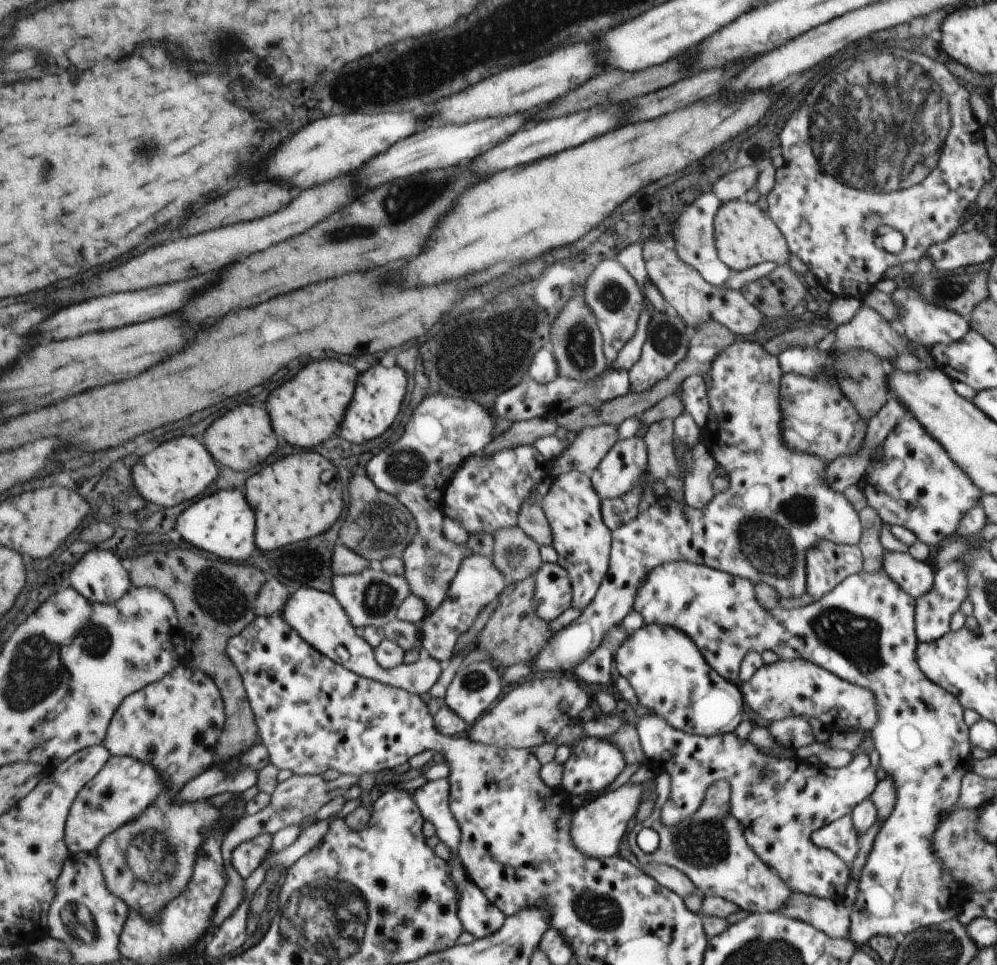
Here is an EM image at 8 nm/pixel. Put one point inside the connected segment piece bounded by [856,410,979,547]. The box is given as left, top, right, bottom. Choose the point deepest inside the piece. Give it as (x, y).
(915, 484)

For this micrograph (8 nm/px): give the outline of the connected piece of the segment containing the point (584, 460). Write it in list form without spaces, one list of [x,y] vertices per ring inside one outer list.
[[[609,424],[588,427],[580,431],[571,445],[553,460],[552,476],[556,477],[570,471],[590,474],[616,445],[617,434],[615,427]]]

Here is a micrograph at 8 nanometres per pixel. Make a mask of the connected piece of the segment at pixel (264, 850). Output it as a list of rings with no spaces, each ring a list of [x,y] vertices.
[[[261,834],[254,840],[243,842],[232,853],[232,864],[239,875],[251,877],[257,868],[264,864],[268,855],[272,852],[274,836]]]

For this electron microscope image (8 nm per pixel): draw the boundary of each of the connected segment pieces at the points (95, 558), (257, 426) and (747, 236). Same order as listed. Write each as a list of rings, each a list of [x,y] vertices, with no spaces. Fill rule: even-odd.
[[[93,550],[71,570],[70,586],[92,602],[114,604],[130,592],[130,574],[117,554]]]
[[[245,404],[241,408],[231,410],[229,414],[219,418],[217,422],[213,422],[213,426],[205,432],[203,438],[205,438],[205,444],[209,444],[209,448],[213,448],[213,456],[217,456],[217,460],[221,460],[221,464],[237,468],[237,471],[257,468],[269,456],[273,456],[279,448],[279,438],[273,430],[269,412],[255,404]]]
[[[741,199],[724,202],[716,212],[712,232],[715,234],[716,257],[732,272],[743,271],[765,262],[785,265],[789,258],[790,251],[787,250],[788,244],[783,240],[783,234],[755,203],[741,202]]]

